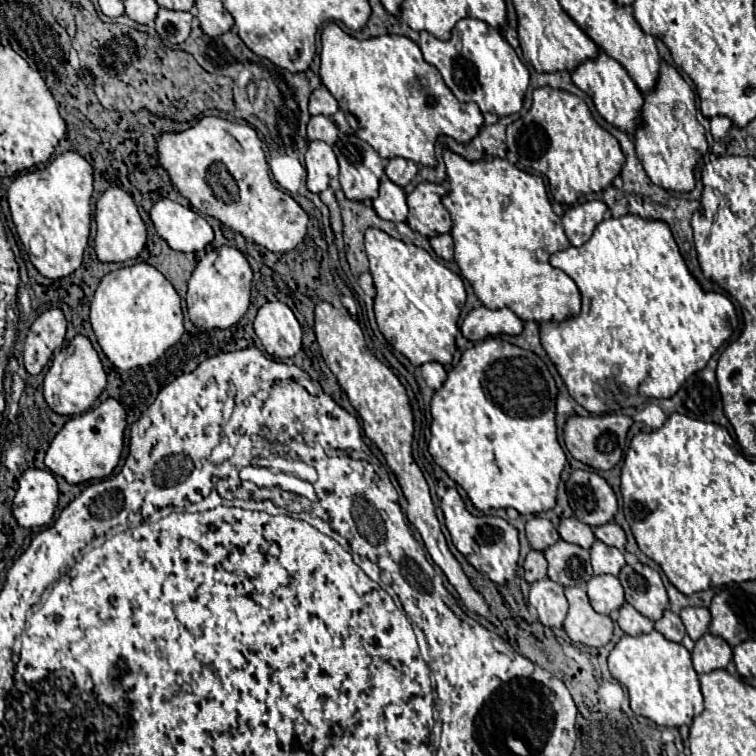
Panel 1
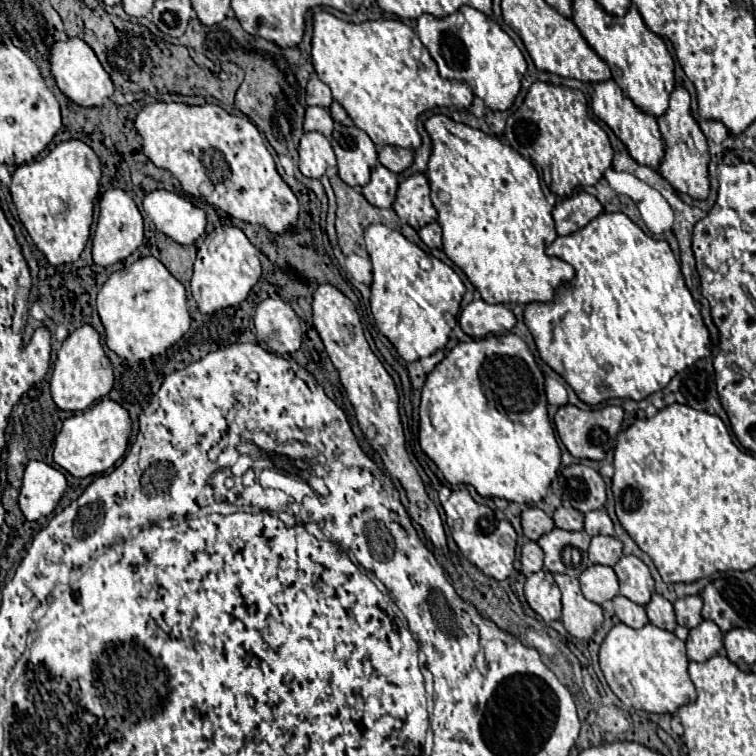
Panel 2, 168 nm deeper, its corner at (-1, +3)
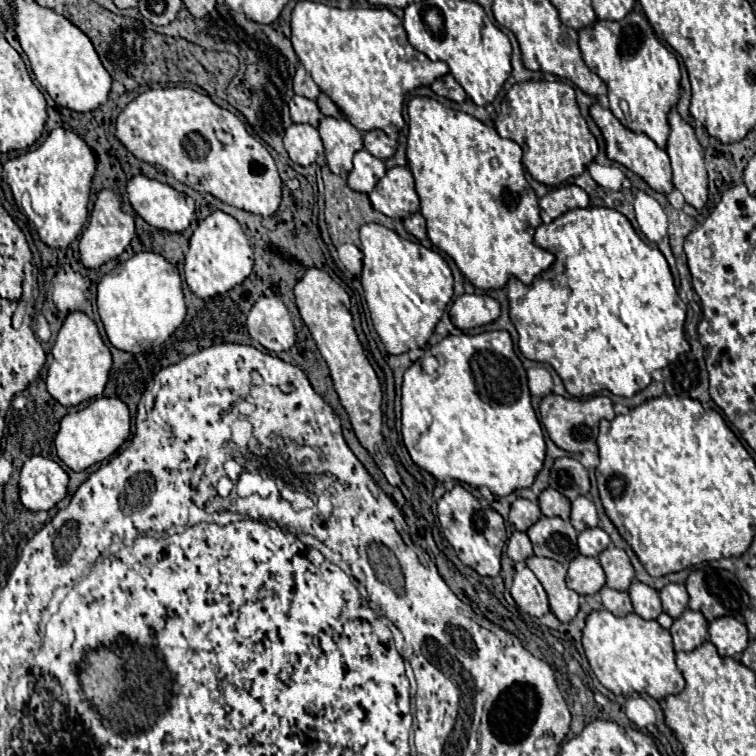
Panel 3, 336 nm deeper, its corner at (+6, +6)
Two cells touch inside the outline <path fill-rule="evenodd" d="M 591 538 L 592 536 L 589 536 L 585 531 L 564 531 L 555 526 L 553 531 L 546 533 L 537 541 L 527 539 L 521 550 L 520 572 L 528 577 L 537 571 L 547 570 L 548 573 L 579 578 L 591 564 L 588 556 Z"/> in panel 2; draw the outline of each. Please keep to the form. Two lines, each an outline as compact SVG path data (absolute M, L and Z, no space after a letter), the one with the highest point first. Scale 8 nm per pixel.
M555 526L536 541L544 551L544 570L579 578L591 564L588 556L591 538L585 531L564 531Z
M526 540L521 550L520 572L525 577L544 570L544 551L536 541Z

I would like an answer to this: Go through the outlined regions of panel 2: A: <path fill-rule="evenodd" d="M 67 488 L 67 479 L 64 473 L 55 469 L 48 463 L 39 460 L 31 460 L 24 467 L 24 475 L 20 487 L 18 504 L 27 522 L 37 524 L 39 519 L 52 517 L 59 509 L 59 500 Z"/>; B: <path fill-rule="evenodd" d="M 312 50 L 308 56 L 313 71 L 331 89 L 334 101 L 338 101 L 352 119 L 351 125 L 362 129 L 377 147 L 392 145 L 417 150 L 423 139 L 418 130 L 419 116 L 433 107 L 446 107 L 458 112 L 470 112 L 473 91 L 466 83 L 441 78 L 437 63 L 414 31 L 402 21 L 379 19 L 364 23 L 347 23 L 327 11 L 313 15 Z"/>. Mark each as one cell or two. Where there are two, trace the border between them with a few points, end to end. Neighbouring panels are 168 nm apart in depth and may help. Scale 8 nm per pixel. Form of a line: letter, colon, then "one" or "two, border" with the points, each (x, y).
A: one
B: one

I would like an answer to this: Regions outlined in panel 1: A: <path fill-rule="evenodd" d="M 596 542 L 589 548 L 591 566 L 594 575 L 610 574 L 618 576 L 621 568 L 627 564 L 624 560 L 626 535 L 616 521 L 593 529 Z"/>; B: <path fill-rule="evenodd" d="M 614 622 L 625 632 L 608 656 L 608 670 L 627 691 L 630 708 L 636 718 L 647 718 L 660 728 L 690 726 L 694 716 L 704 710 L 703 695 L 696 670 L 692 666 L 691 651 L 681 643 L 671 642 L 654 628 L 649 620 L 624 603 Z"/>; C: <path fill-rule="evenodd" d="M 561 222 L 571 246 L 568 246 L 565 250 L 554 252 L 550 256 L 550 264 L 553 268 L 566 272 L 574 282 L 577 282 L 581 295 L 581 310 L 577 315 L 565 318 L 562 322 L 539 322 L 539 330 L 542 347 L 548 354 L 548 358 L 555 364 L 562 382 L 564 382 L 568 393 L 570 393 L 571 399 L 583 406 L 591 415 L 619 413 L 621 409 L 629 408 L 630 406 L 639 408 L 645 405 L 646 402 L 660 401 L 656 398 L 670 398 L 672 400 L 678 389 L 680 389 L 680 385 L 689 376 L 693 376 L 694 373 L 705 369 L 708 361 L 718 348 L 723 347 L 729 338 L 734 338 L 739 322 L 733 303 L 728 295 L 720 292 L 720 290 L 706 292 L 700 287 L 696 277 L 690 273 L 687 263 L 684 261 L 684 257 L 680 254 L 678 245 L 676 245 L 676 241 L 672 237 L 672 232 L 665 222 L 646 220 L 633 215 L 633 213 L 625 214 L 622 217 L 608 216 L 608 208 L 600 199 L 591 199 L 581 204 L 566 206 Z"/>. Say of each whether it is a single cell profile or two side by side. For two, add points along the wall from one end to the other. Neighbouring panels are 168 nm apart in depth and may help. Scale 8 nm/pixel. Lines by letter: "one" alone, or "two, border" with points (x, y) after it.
A: two, border (596, 539), (610, 545), (623, 551)
B: two, border (655, 629), (638, 635), (625, 633)
C: two, border (607, 215), (595, 227), (586, 241), (577, 246), (571, 245)

